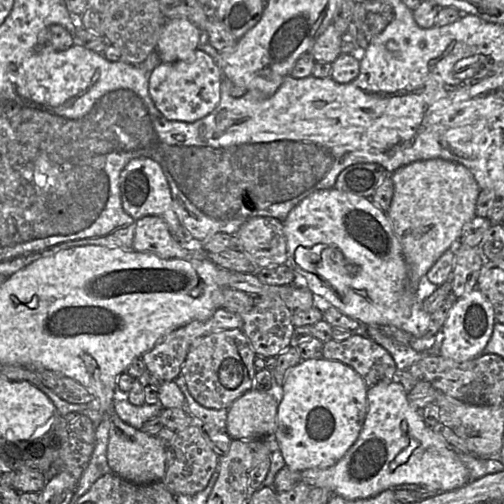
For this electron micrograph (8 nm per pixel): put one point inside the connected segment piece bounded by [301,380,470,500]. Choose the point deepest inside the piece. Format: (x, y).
(395, 446)

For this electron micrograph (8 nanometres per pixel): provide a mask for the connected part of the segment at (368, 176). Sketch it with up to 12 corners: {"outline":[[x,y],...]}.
{"outline":[[357,163],[334,188],[371,198],[390,173],[378,163]]}

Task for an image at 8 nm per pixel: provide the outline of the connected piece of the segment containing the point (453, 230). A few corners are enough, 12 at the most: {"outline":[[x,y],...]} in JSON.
{"outline":[[462,164],[390,174],[388,211],[413,291],[459,241],[481,189]]}

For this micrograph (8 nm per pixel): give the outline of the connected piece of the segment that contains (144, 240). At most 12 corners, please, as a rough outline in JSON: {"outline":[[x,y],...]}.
{"outline":[[159,216],[136,220],[133,249],[163,259],[188,253]]}

